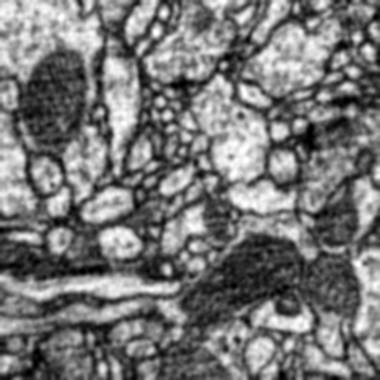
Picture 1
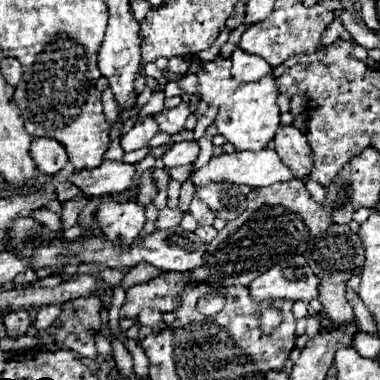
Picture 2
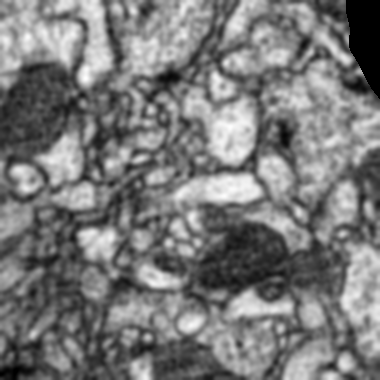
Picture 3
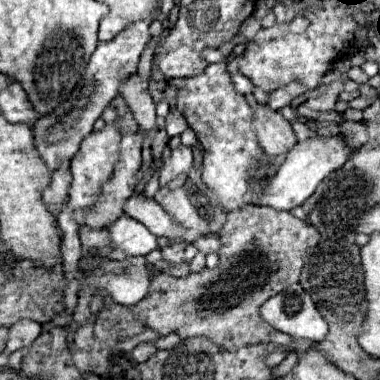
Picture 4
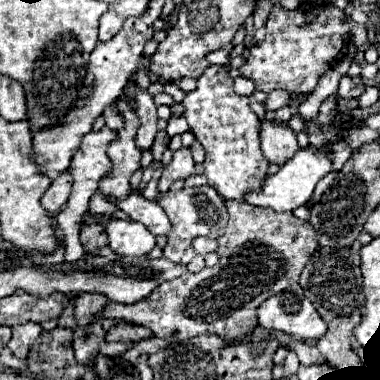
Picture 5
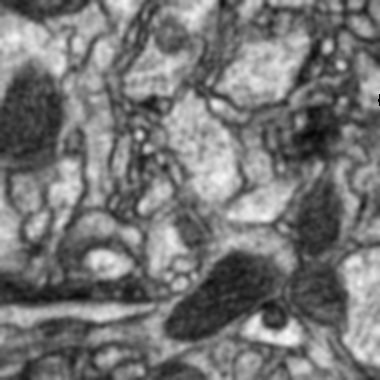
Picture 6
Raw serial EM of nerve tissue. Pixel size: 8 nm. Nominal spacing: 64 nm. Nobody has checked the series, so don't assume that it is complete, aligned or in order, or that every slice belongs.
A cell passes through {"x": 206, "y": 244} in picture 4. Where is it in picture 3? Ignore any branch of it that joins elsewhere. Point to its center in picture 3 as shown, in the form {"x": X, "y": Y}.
{"x": 177, "y": 228}

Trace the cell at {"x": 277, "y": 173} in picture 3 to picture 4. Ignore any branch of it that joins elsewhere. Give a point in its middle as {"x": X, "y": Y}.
{"x": 273, "y": 132}

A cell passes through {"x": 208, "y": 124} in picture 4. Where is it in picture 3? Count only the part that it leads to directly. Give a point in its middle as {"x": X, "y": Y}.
{"x": 231, "y": 131}

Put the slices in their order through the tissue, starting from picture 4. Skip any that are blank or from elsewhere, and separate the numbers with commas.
4, 5, 6, 1, 2, 3

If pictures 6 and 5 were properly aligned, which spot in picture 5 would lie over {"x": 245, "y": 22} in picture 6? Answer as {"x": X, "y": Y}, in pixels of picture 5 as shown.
{"x": 278, "y": 8}

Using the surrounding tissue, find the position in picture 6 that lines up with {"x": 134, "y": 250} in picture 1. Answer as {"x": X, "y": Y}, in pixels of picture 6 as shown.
{"x": 117, "y": 273}

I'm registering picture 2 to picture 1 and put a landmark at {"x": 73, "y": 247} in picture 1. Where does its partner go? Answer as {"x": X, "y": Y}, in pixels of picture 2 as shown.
{"x": 79, "y": 221}

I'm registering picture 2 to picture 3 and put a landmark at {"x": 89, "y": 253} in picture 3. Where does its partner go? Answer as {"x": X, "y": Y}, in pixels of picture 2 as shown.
{"x": 110, "y": 234}

